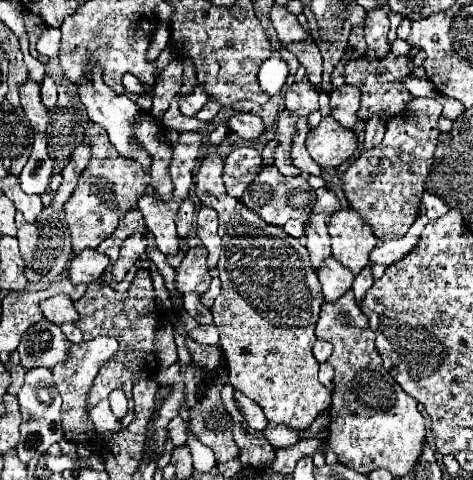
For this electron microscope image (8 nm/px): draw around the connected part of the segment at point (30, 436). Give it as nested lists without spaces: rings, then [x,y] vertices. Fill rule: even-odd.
[[[32,369],[26,371],[26,381],[22,389],[18,391],[18,401],[20,401],[20,413],[22,413],[22,425],[20,425],[20,443],[16,447],[18,457],[22,463],[30,463],[34,457],[44,455],[52,443],[58,443],[62,435],[60,427],[60,393],[54,387],[52,373],[48,369]]]

